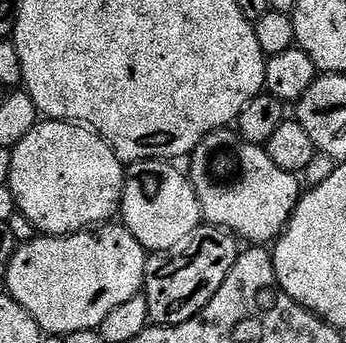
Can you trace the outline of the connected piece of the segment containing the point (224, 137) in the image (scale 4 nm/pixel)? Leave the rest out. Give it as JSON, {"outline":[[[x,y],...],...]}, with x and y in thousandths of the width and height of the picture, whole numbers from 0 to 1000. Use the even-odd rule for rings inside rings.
{"outline":[[[676,376],[621,379],[546,455],[552,542],[581,595],[587,647],[662,671],[714,711],[783,711],[829,668],[870,574],[861,516],[789,478],[760,426],[708,414]]]}

